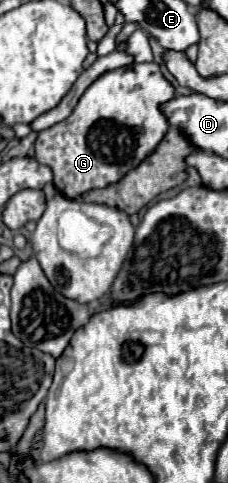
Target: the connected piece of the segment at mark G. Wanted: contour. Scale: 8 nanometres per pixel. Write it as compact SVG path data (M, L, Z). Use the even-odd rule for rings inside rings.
M155 61L105 71L89 85L65 121L37 135L35 159L51 167L53 185L69 199L81 199L87 191L115 185L163 141L171 125L161 105L175 97L175 87Z

